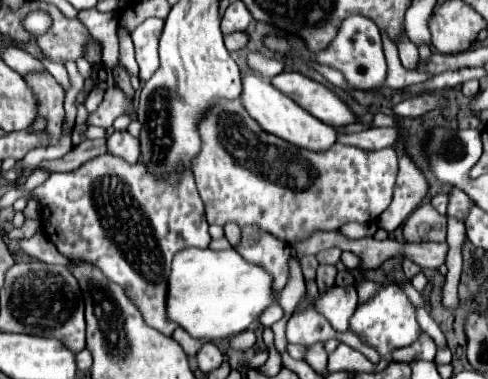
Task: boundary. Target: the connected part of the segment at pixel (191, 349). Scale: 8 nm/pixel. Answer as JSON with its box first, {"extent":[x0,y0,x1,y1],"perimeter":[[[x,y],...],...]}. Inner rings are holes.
{"extent":[173,328,207,356],"perimeter":[[[177,328],[177,330],[173,332],[173,340],[177,340],[177,342],[181,344],[181,348],[185,350],[187,356],[195,356],[197,350],[207,342],[207,340],[203,340],[203,338],[193,338],[193,336],[189,336],[183,328]]]}

